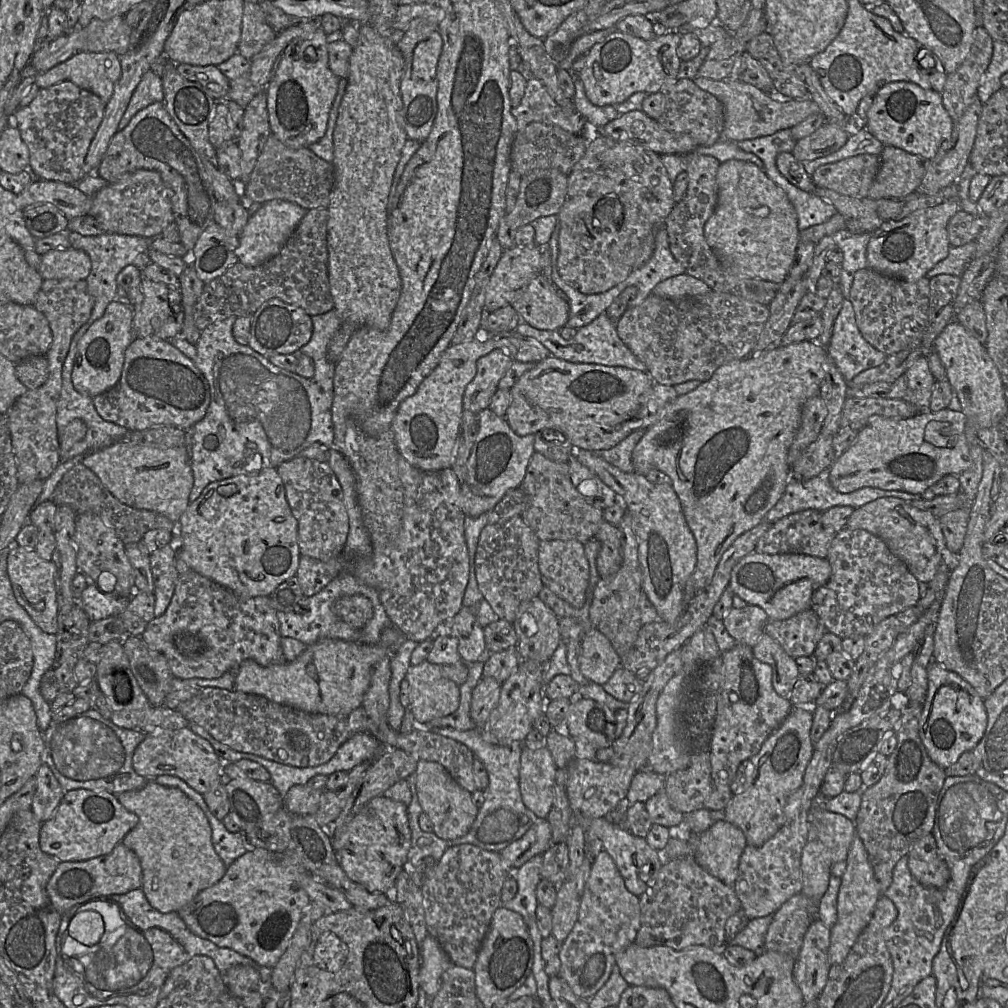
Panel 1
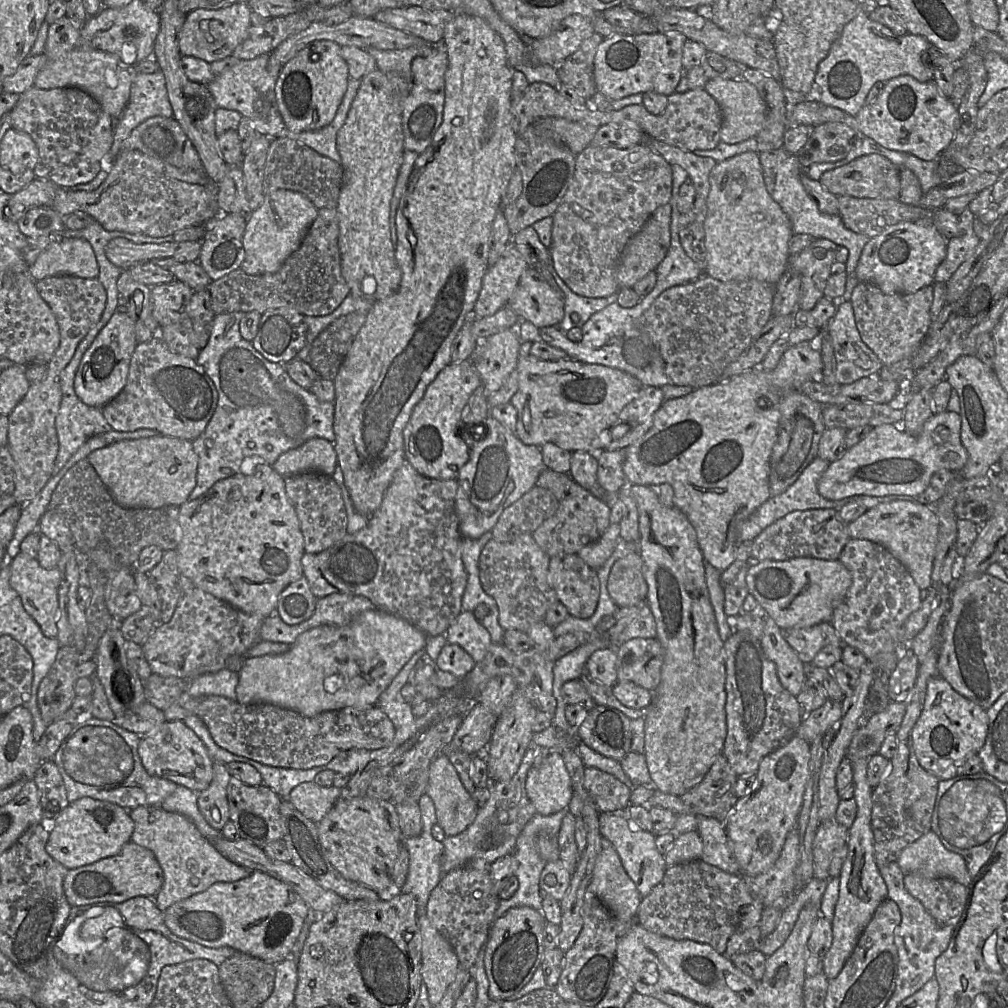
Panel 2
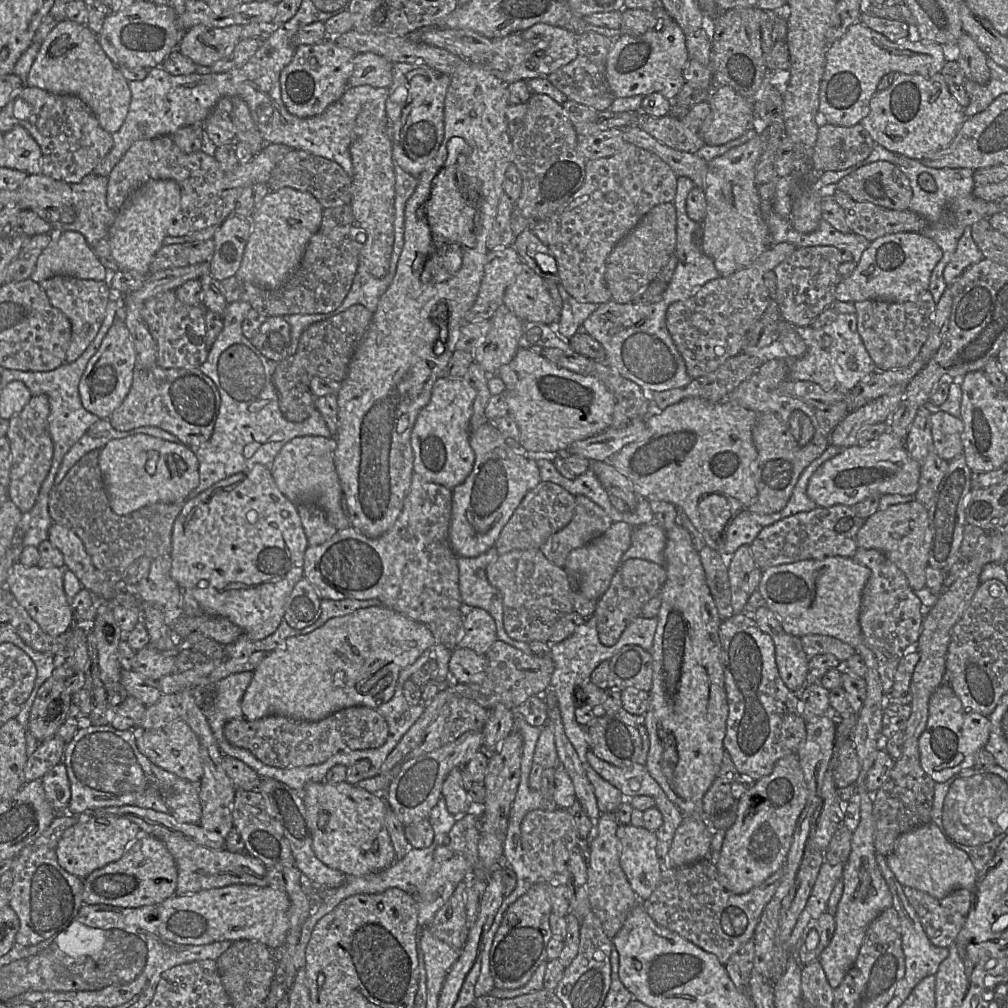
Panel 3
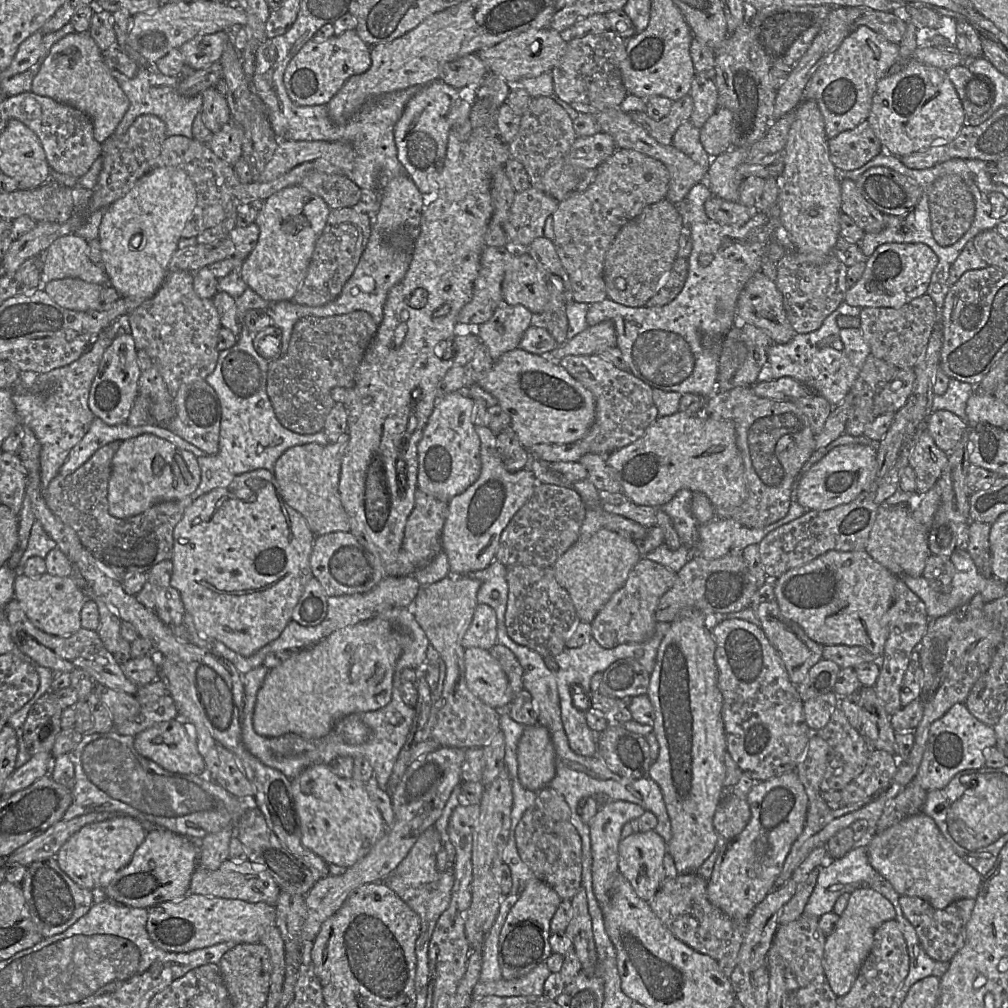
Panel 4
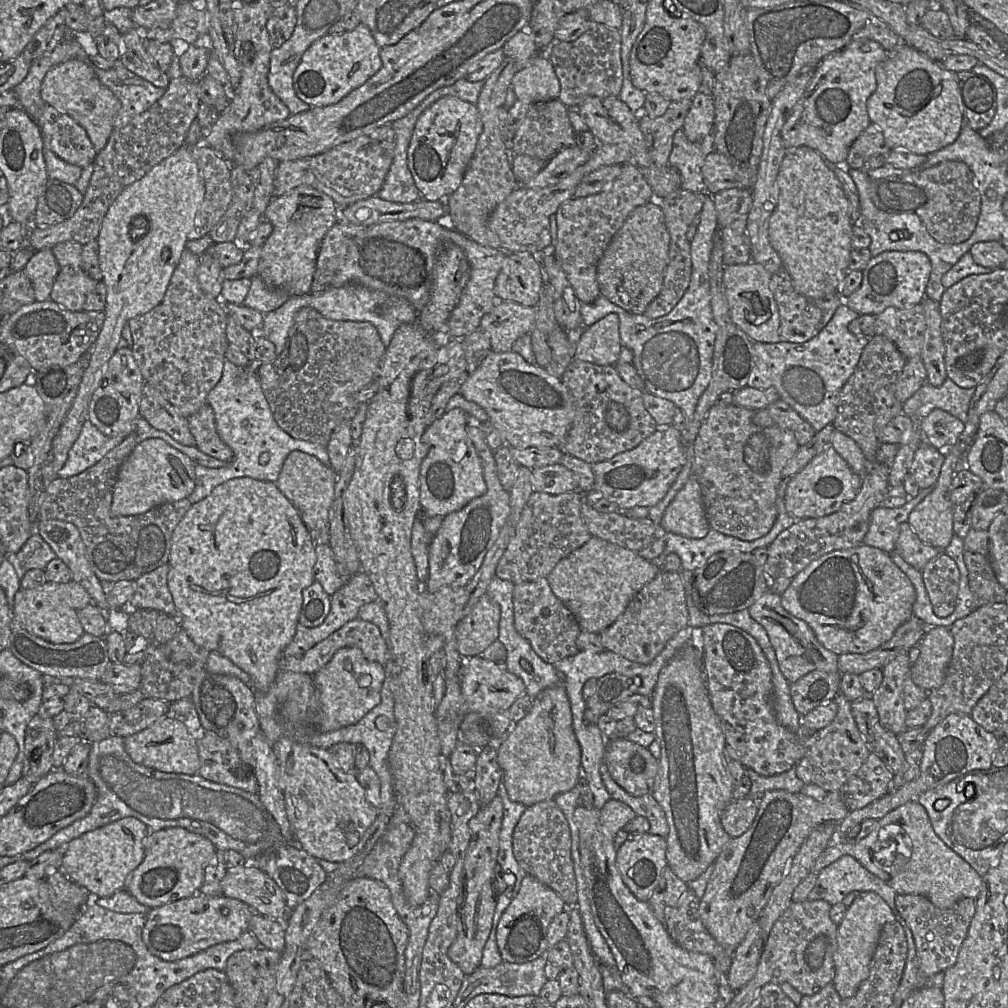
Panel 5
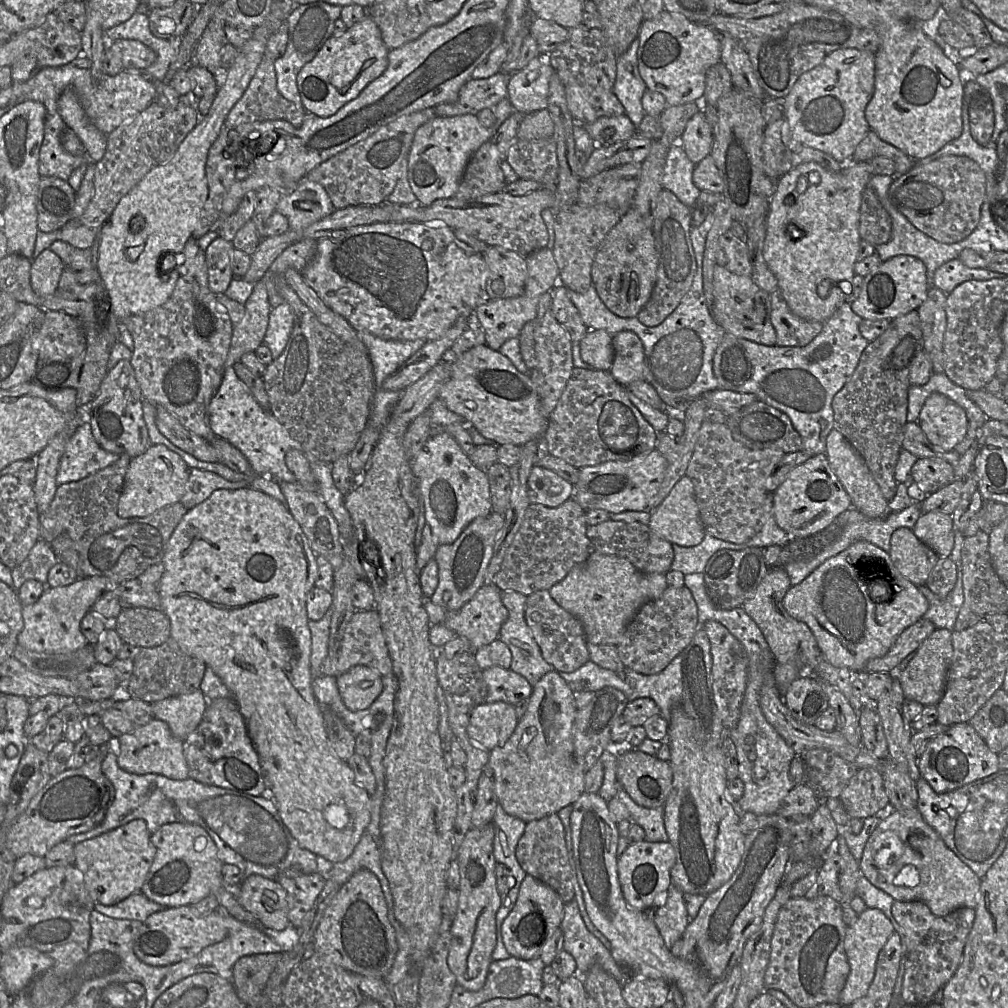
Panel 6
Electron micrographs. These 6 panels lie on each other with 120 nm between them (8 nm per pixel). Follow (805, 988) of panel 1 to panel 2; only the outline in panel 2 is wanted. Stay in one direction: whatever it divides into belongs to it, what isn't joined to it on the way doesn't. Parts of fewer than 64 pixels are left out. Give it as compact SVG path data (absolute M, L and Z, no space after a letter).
M818 916L805 949L805 975L811 977L823 972L823 959L832 944L832 923Z

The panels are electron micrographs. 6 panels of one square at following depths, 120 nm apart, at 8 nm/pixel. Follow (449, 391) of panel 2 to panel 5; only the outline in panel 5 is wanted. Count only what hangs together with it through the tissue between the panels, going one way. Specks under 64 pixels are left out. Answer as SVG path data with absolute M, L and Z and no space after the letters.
M461 408L446 411L425 431L422 441L428 446L420 469L420 504L422 516L442 516L458 511L487 491L483 466L469 438L466 426L470 416Z

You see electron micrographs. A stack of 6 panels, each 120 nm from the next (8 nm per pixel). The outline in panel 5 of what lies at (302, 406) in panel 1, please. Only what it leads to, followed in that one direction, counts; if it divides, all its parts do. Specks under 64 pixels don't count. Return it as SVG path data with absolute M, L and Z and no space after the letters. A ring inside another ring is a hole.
M256 275L251 279L251 287L243 305L258 310L265 315L281 307L290 296L284 290L268 286ZM226 359L222 377L209 392L207 403L214 411L219 437L233 451L233 459L220 468L195 465L195 488L187 497L191 504L205 498L218 485L234 478L250 477L276 483L286 457L294 450L313 455L330 466L327 447L294 438L278 425L262 390L255 364L239 367Z

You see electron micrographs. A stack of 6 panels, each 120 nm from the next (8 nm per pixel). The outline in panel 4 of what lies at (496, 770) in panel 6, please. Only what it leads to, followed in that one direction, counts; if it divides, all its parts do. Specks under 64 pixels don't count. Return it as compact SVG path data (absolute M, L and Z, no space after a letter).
M540 723L525 726L517 745L518 778L528 790L539 792L555 777L555 749L549 731Z

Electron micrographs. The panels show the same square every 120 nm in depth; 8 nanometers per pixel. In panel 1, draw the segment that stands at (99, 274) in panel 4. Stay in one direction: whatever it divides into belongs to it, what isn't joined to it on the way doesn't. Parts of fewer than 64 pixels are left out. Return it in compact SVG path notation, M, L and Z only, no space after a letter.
M73 247L55 249L41 255L37 271L43 280L86 280L91 271L91 260L83 250Z

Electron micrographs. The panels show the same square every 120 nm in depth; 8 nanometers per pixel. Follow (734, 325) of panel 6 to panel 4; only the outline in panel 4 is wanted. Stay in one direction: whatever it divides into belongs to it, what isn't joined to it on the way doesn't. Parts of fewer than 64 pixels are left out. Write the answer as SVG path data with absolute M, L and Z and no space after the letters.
M761 271L748 280L739 294L736 319L762 329L774 344L786 344L797 334L786 317L775 282Z

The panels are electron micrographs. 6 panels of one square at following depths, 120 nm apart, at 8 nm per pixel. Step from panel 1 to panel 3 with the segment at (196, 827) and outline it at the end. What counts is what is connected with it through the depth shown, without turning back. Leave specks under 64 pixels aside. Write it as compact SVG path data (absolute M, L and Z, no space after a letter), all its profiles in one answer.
M177 836L164 837L161 838L161 841L173 856L177 866L178 880L175 893L177 896L191 895L203 890L222 888L233 884L268 886L266 867L260 860L247 853L212 850Z

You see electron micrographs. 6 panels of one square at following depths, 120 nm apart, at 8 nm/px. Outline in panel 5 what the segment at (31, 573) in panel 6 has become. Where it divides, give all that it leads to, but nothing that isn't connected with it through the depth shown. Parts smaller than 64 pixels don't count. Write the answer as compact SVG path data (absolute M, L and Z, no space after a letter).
M35 528L23 547L8 556L8 559L13 564L17 576L22 579L31 569L45 570L48 563L56 557L56 553Z

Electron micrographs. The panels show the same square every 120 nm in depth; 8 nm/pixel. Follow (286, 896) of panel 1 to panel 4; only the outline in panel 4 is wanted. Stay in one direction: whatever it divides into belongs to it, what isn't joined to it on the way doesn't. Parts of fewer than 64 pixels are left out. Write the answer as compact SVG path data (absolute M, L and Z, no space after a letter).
M188 894L180 900L166 901L150 907L148 909L146 929L153 943L157 947L161 948L162 950L165 950L167 952L190 952L192 950L206 948L209 946L213 946L215 944L228 942L228 941L232 941L235 943L259 943L265 930L269 926L275 924L275 920L276 920L275 905L270 905L265 902L250 903L240 899L228 899L228 898L222 898L222 897L216 897L216 896L206 896L201 894Z

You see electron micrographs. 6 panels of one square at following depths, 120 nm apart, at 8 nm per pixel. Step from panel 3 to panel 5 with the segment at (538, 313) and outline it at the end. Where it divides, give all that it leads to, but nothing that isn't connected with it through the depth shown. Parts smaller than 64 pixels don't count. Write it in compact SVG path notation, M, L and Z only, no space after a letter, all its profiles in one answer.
M507 253L498 273L494 293L498 301L512 301L525 307L535 307L546 275L539 257L531 253Z

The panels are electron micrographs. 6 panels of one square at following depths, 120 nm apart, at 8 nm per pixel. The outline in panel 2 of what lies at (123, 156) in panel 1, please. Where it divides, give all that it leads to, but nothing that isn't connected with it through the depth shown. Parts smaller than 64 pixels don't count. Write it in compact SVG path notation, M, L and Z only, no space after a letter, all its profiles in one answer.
M151 117L132 130L120 153L138 150L177 168L202 170L194 145L174 117Z

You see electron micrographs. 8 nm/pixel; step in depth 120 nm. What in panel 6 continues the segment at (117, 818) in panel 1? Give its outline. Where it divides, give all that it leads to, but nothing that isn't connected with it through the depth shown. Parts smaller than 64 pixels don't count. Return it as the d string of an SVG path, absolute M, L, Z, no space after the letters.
M137 819L95 838L74 845L74 866L83 877L84 884L95 902L115 905L133 893L141 892L144 881L156 855L156 847L150 841L151 833L144 820Z

